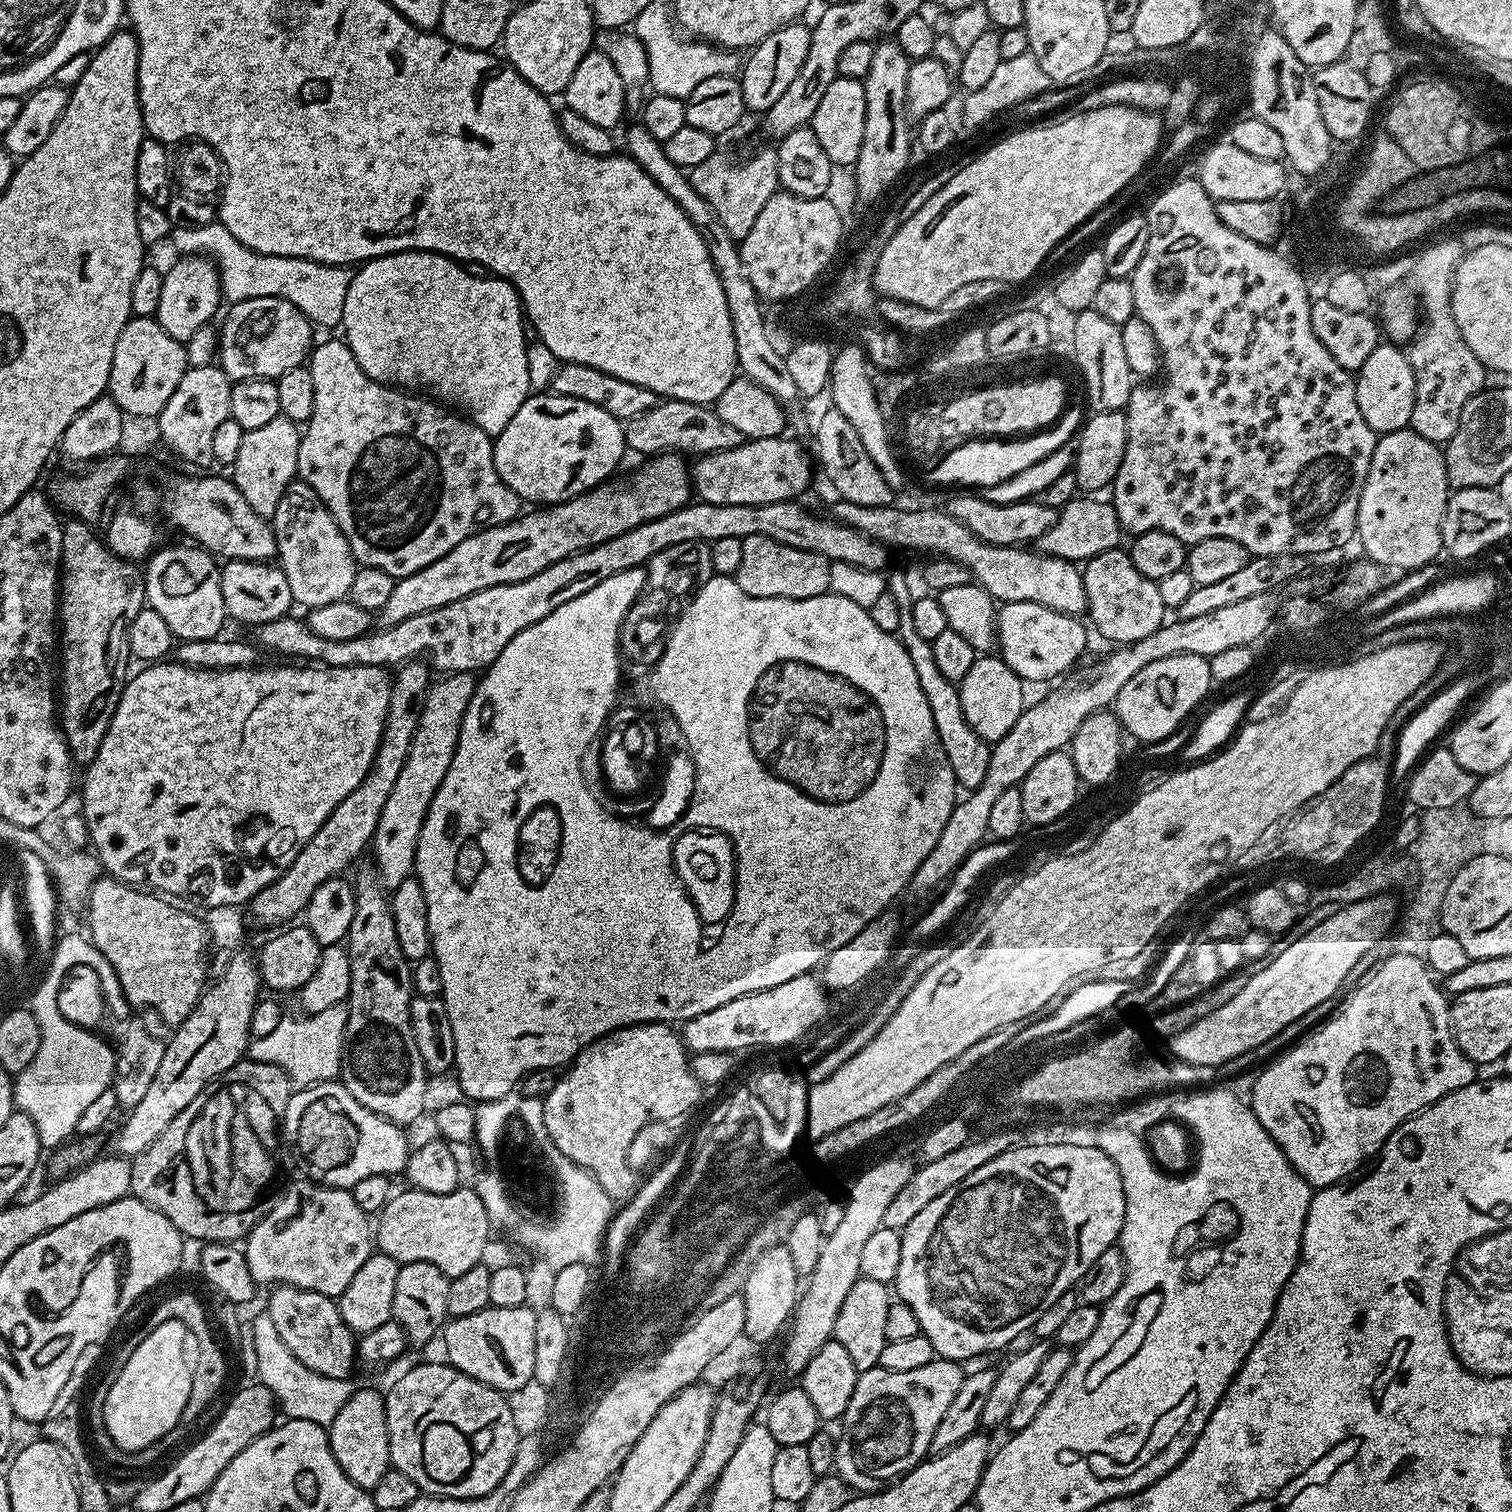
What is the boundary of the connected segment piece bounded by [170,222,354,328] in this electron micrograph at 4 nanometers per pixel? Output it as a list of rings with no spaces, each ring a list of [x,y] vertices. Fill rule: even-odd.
[[[219,222],[190,226],[173,227],[170,243],[177,248],[177,253],[186,256],[201,255],[216,263],[220,272],[220,291],[228,302],[249,300],[250,298],[282,298],[312,321],[313,325],[332,328],[341,323],[346,306],[346,290],[350,290],[354,272],[351,267],[339,264],[319,264],[306,258],[289,256],[267,256],[252,248],[242,246],[230,230]]]

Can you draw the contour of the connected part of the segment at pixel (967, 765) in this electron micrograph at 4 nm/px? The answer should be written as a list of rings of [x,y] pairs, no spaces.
[[[900,572],[894,573],[893,576],[889,575],[886,580],[886,590],[894,598],[894,602],[898,602],[898,606],[902,610],[902,622],[898,636],[906,654],[910,654],[914,674],[918,674],[918,686],[922,686],[922,694],[926,694],[926,702],[930,706],[930,714],[934,718],[934,726],[938,730],[940,744],[950,762],[956,783],[961,789],[974,789],[980,785],[982,778],[986,778],[986,770],[992,753],[989,741],[974,734],[970,722],[966,722],[966,714],[962,714],[962,698],[959,687],[953,680],[946,678],[946,674],[942,674],[942,670],[938,666],[938,658],[934,658],[932,642],[926,638],[918,638],[918,630],[914,630],[914,614],[912,613],[914,592],[908,589],[907,578]]]

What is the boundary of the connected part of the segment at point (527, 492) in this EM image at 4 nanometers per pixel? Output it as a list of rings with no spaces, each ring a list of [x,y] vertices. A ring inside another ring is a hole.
[[[532,394],[522,402],[522,406],[518,406],[518,414],[514,414],[514,418],[510,418],[510,426],[506,426],[506,430],[502,430],[502,434],[495,437],[492,453],[494,454],[494,466],[498,470],[502,482],[506,482],[506,486],[510,486],[510,490],[514,490],[514,494],[519,496],[521,501],[533,500],[536,503],[533,505],[551,506],[560,504],[563,500],[572,500],[576,496],[582,495],[583,492],[601,487],[605,483],[604,479],[619,466],[620,459],[626,456],[624,424],[618,418],[614,418],[614,414],[606,414],[606,410],[602,410],[602,406],[594,406],[594,402],[582,402],[578,398],[566,398],[555,394]]]

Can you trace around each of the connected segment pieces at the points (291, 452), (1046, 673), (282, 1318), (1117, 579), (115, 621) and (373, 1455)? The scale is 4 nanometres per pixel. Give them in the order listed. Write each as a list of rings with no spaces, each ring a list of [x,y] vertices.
[[[282,415],[276,416],[274,422],[266,422],[266,426],[258,426],[258,430],[244,433],[236,463],[230,468],[230,476],[238,486],[242,498],[246,498],[246,502],[250,502],[250,507],[260,516],[271,518],[274,510],[278,510],[278,502],[284,496],[284,491],[297,479],[301,435],[297,424]]]
[[[1034,602],[1001,603],[996,614],[999,655],[1006,662],[1006,666],[1010,666],[1010,670],[1014,670],[1025,682],[1052,680],[1055,676],[1062,675],[1063,672],[1071,673],[1073,671],[1071,668],[1079,662],[1080,655],[1083,654],[1084,647],[1088,644],[1089,629],[1086,624],[1086,629],[1084,629],[1083,623],[1085,624],[1083,619],[1055,612],[1046,606],[1038,606]]]
[[[289,1284],[271,1289],[266,1315],[278,1330],[278,1338],[286,1342],[290,1354],[310,1370],[335,1380],[349,1379],[353,1374],[352,1363],[358,1360],[358,1340],[346,1326],[339,1303],[326,1294],[314,1290],[302,1290]]]
[[[1123,547],[1098,554],[1083,565],[1082,571],[1088,599],[1087,619],[1090,624],[1092,619],[1091,627],[1096,627],[1106,639],[1113,640],[1113,645],[1138,642],[1165,623],[1166,609],[1162,594],[1158,594],[1157,581],[1138,574],[1138,566],[1134,566],[1131,555]]]
[[[68,518],[62,524],[62,554],[60,555],[60,583],[58,585],[58,724],[72,755],[73,765],[86,766],[98,754],[102,738],[114,718],[116,703],[129,679],[127,630],[130,622],[146,607],[144,577],[131,560],[123,560],[108,548],[103,539],[92,533],[93,525]]]
[[[357,1387],[346,1406],[338,1410],[338,1418],[334,1418],[334,1422],[327,1425],[327,1429],[332,1453],[344,1473],[362,1489],[370,1490],[378,1486],[378,1478],[382,1478],[382,1474],[386,1474],[390,1467],[384,1396],[372,1388]]]

